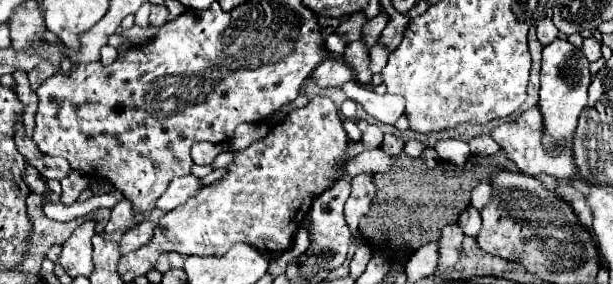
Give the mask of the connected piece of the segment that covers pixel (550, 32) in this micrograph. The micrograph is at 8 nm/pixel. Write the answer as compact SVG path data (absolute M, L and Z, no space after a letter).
M543 18L539 24L537 24L537 40L547 46L549 42L553 42L557 38L559 30L555 28L555 24L551 22L551 18Z

